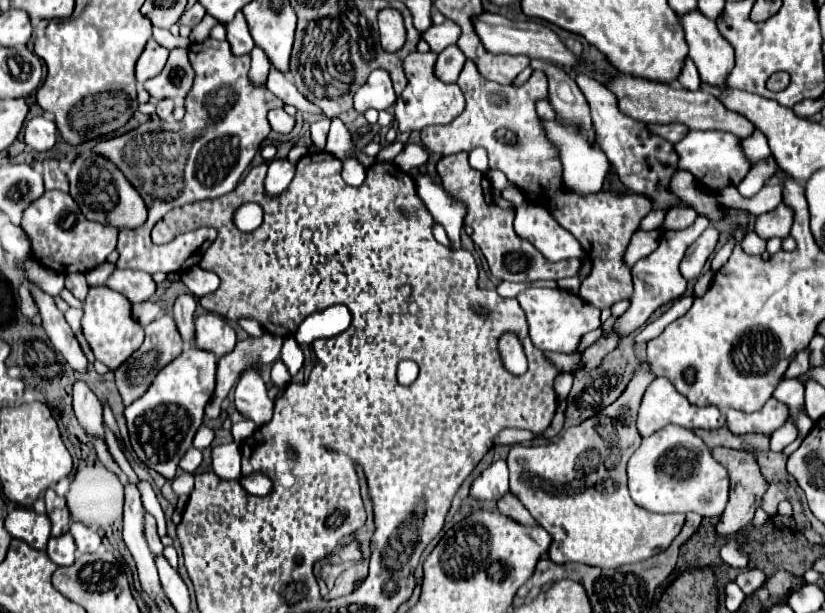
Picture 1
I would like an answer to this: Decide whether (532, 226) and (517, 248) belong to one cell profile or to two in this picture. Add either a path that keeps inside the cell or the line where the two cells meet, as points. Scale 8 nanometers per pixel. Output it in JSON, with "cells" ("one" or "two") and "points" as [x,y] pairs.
{"cells":"two","points":[[515,209],[514,231],[516,235],[529,241],[542,253],[547,261],[558,263],[558,261],[565,261],[566,259],[581,258]]}

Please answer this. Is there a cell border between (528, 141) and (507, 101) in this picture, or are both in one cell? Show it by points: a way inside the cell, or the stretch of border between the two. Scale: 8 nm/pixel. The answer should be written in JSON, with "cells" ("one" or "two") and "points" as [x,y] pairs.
{"cells":"one","points":[[514,125]]}

